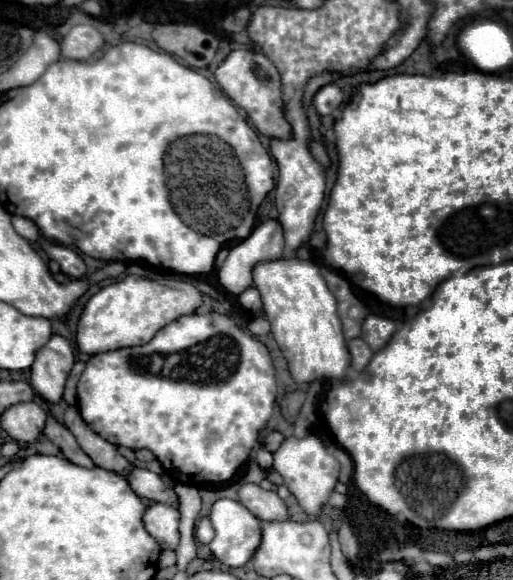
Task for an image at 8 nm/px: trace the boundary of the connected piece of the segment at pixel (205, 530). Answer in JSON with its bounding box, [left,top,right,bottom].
[196,518,214,544]

